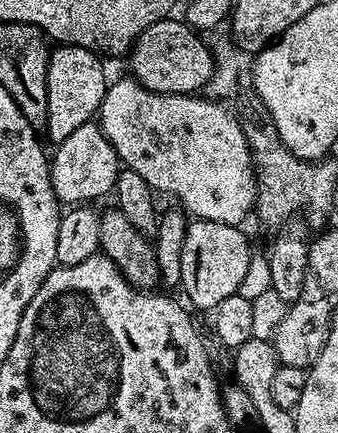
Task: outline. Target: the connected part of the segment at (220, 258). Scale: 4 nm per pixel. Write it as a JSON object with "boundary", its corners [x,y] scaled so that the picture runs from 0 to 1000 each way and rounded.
{"boundary":[[[568,506],[553,520],[547,577],[536,577],[536,642],[530,656],[565,691],[562,709],[630,716],[666,688],[698,681],[737,617],[749,570],[716,524],[666,513]]]}

